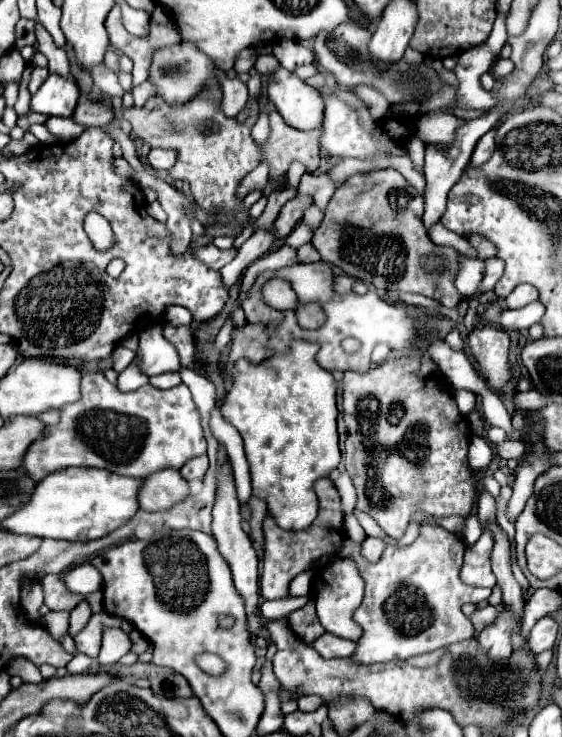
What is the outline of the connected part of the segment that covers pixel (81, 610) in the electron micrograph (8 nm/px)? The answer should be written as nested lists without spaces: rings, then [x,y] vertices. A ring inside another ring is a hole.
[[[83,599],[70,613],[68,632],[71,637],[79,633],[90,620],[93,612],[86,599]]]

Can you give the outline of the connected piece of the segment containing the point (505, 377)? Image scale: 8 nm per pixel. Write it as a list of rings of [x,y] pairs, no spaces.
[[[478,325],[468,337],[468,345],[480,365],[480,371],[488,379],[488,385],[496,391],[504,389],[512,379],[508,365],[508,333],[498,327]]]

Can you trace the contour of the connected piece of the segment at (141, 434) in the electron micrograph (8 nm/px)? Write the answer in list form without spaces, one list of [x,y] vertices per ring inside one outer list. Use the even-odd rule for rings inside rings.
[[[96,371],[86,373],[82,377],[80,387],[82,387],[80,401],[62,407],[60,423],[56,427],[50,427],[42,439],[34,441],[34,445],[30,445],[24,457],[22,467],[34,481],[42,481],[42,477],[48,477],[50,473],[66,467],[98,467],[118,475],[148,477],[150,473],[162,471],[166,467],[180,469],[186,461],[206,455],[206,441],[204,435],[200,435],[202,429],[200,415],[186,385],[178,385],[168,391],[146,385],[140,387],[138,391],[122,393],[116,389],[116,385],[108,383],[100,371]]]

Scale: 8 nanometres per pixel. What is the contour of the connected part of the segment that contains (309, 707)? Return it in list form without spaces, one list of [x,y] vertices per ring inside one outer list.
[[[316,695],[302,696],[302,699],[298,701],[298,707],[300,711],[314,711],[323,704],[323,700]]]

